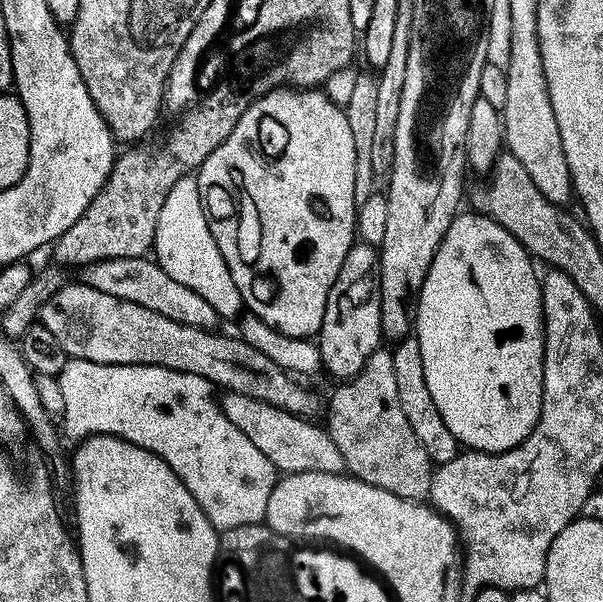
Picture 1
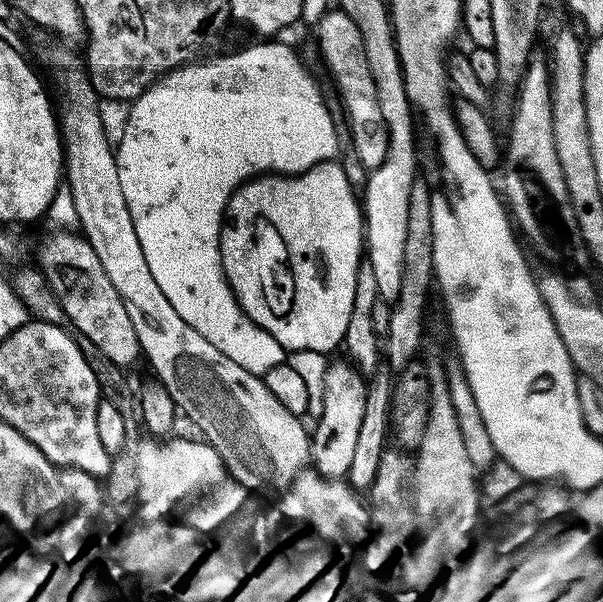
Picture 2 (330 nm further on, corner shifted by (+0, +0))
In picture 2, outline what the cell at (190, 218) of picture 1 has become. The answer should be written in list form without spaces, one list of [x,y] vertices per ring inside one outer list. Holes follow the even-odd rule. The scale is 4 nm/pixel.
[[[262,42],[266,44],[252,44],[249,48],[244,48],[241,52],[232,52],[229,56],[216,56],[213,60],[208,60],[205,64],[196,64],[197,62],[189,62],[181,67],[173,68],[172,71],[164,73],[155,82],[145,88],[141,96],[136,97],[131,101],[128,112],[128,121],[124,124],[124,133],[120,136],[120,144],[115,145],[116,165],[118,166],[118,182],[122,182],[122,194],[126,194],[126,206],[130,210],[130,218],[134,218],[134,230],[138,234],[138,242],[142,242],[142,254],[146,254],[146,263],[150,265],[150,274],[154,274],[154,282],[158,282],[158,287],[162,290],[162,294],[166,294],[166,299],[170,302],[170,306],[174,306],[174,310],[178,310],[178,315],[189,324],[194,326],[194,330],[198,330],[198,334],[202,334],[202,338],[206,338],[206,342],[212,343],[218,350],[222,350],[222,354],[226,354],[226,358],[230,358],[237,366],[242,366],[242,370],[250,370],[250,374],[263,377],[264,373],[274,370],[274,366],[285,363],[286,350],[281,346],[276,339],[272,337],[266,329],[258,326],[248,315],[240,309],[240,303],[237,302],[236,296],[232,293],[232,288],[228,284],[228,279],[224,276],[224,267],[222,266],[222,258],[220,257],[220,230],[224,222],[224,213],[228,211],[228,199],[232,197],[232,193],[240,187],[241,184],[261,175],[261,174],[295,174],[297,172],[305,172],[307,168],[313,168],[319,164],[321,160],[336,160],[338,154],[336,151],[340,148],[340,136],[336,133],[336,124],[332,121],[332,112],[324,105],[324,96],[320,93],[320,88],[316,85],[316,80],[300,65],[300,60],[296,57],[296,52],[288,44],[270,44],[274,42]]]

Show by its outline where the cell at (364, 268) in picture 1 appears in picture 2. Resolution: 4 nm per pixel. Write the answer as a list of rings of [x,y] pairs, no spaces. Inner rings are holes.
[[[342,360],[342,362],[338,363],[335,361],[329,365],[326,382],[324,383],[322,414],[316,418],[315,424],[317,426],[316,428],[313,427],[310,436],[310,456],[315,471],[319,472],[325,479],[343,479],[348,473],[350,464],[352,464],[358,433],[360,433],[360,426],[362,426],[362,420],[364,420],[367,383],[363,373],[349,361]]]

